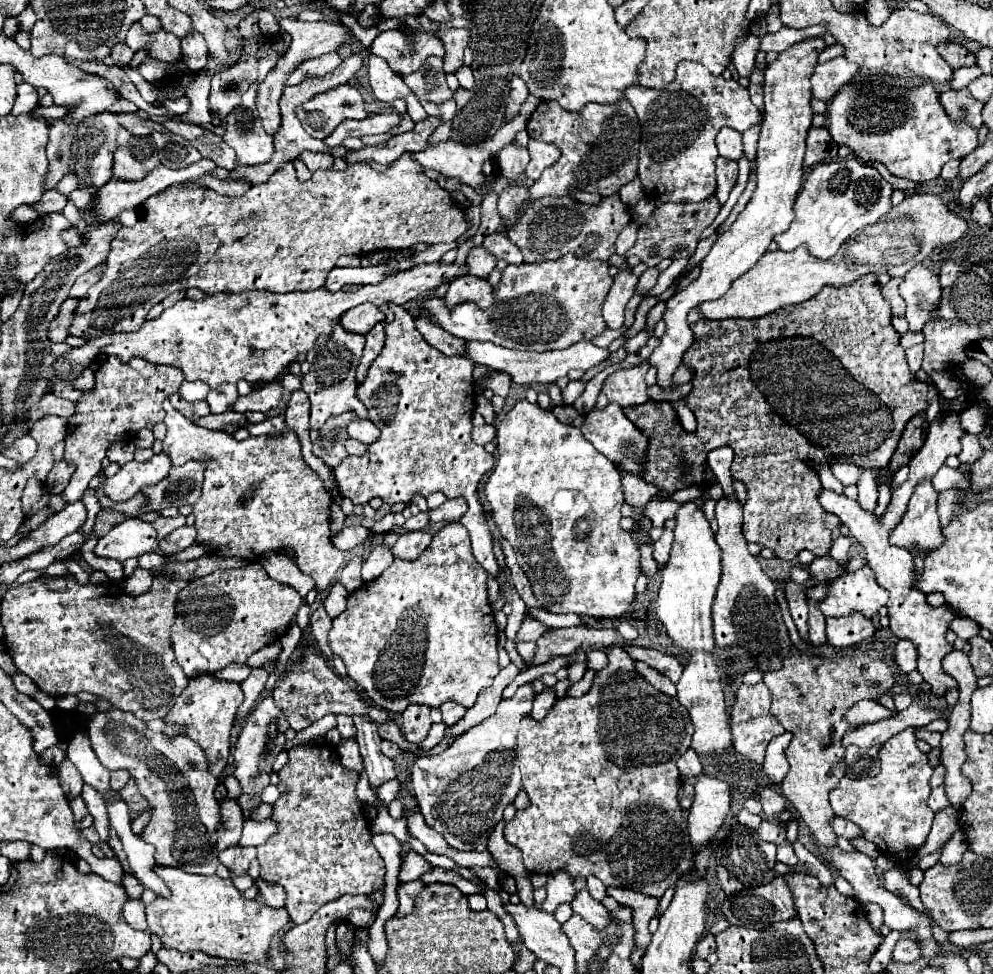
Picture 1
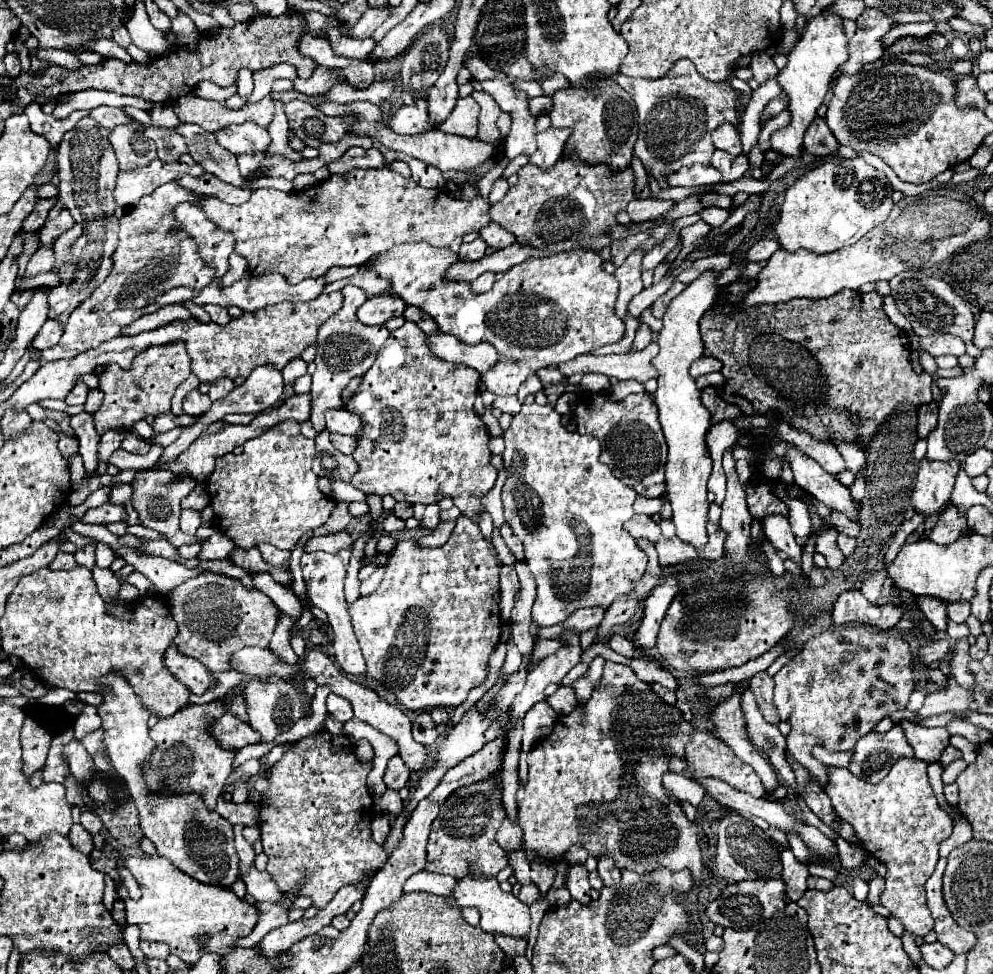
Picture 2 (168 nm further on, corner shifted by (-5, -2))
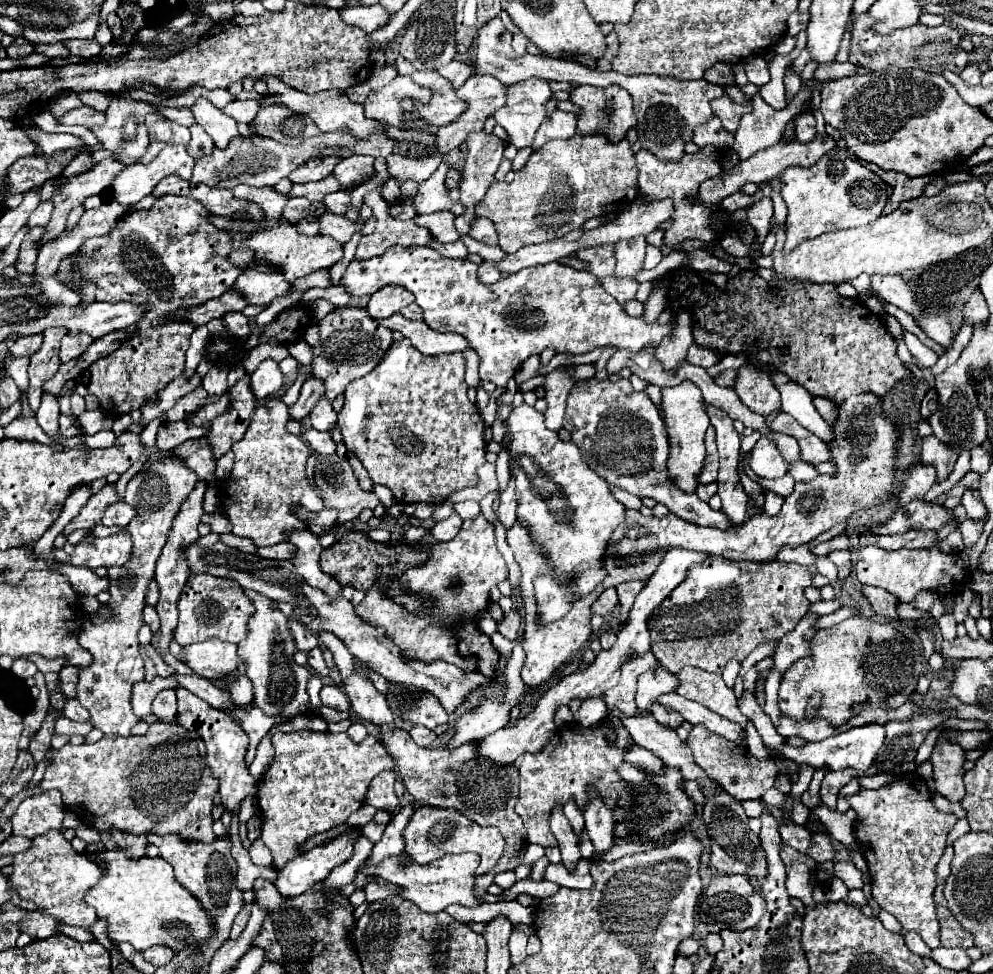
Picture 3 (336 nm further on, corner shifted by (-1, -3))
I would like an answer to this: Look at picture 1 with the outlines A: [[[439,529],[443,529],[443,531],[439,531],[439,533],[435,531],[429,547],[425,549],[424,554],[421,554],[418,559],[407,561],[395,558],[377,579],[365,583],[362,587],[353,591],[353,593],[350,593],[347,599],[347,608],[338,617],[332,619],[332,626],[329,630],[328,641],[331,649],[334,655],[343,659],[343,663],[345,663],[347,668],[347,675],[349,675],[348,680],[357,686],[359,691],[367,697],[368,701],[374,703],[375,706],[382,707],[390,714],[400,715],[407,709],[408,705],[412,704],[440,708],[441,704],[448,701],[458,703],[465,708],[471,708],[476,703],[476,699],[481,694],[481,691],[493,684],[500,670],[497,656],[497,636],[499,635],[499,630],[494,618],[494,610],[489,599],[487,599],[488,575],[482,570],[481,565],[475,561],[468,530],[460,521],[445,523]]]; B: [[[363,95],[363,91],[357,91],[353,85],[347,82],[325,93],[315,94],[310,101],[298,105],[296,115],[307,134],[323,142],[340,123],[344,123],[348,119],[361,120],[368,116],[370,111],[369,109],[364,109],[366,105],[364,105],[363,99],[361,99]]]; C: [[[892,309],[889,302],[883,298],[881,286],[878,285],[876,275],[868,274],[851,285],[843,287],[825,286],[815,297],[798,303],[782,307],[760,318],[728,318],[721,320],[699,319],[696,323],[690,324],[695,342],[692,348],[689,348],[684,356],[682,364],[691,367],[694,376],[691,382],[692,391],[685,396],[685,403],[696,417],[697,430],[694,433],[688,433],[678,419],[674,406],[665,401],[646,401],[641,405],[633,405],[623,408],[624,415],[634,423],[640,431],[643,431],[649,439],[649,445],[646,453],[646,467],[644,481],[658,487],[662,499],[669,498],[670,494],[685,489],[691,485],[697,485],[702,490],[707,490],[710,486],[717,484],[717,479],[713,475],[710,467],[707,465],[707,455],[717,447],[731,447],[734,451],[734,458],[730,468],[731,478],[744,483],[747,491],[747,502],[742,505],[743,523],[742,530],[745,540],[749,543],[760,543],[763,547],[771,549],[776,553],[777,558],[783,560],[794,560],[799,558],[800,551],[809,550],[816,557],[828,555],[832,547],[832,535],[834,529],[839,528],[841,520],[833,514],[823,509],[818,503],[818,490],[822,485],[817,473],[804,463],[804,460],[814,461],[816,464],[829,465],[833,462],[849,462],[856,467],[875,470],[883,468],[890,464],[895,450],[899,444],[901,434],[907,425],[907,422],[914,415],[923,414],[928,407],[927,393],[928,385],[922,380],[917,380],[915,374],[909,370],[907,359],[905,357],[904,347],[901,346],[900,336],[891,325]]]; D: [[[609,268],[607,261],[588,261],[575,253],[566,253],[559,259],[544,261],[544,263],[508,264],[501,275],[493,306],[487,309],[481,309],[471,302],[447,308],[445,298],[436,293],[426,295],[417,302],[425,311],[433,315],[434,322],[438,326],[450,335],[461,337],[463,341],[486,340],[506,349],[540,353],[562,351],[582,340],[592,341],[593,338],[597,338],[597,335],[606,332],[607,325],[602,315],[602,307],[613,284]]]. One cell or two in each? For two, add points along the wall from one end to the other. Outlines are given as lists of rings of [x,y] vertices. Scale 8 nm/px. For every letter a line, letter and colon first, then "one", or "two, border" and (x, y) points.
A: one
B: one
C: one
D: one

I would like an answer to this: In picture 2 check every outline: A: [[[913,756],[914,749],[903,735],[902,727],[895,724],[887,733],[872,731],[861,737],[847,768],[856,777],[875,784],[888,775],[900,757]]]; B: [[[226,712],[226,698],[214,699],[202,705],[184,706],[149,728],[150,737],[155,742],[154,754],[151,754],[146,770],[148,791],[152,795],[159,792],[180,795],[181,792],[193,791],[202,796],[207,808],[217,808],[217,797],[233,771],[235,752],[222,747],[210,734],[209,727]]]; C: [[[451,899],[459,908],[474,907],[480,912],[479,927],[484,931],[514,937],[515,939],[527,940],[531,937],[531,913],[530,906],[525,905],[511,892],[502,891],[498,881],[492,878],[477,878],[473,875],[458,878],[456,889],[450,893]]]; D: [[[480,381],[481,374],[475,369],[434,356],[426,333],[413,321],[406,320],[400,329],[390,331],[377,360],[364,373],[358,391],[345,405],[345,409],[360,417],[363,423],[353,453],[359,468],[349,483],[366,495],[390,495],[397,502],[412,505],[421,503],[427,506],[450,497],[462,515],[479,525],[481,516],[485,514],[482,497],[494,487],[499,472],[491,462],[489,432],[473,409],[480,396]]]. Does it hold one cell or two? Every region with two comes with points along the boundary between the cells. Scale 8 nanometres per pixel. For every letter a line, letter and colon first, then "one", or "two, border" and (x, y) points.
A: one
B: one
C: one
D: one

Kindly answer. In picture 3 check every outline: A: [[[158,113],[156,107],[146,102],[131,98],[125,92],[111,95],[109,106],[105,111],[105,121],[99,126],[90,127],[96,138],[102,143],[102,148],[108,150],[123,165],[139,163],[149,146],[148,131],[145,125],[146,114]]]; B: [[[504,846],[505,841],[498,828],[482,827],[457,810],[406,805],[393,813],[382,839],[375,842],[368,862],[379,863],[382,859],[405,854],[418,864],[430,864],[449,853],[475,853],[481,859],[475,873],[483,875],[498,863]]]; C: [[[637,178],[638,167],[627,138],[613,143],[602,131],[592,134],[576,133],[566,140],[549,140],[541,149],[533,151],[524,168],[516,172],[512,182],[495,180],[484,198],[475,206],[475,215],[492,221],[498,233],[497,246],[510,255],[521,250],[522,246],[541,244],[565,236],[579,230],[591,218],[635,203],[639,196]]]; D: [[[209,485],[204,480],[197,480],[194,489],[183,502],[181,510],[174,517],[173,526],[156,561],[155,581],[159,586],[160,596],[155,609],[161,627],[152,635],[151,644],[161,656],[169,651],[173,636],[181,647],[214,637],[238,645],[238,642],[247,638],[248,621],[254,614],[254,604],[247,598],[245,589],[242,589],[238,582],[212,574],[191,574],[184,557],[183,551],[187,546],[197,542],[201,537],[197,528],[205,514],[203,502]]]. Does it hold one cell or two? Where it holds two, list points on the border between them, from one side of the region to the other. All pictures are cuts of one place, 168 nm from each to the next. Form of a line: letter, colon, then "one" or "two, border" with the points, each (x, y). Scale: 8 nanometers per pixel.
A: one
B: two, border (416, 806), (402, 831), (404, 853)
C: one
D: two, border (190, 572), (178, 595), (176, 603), (178, 617), (174, 627), (174, 635)

